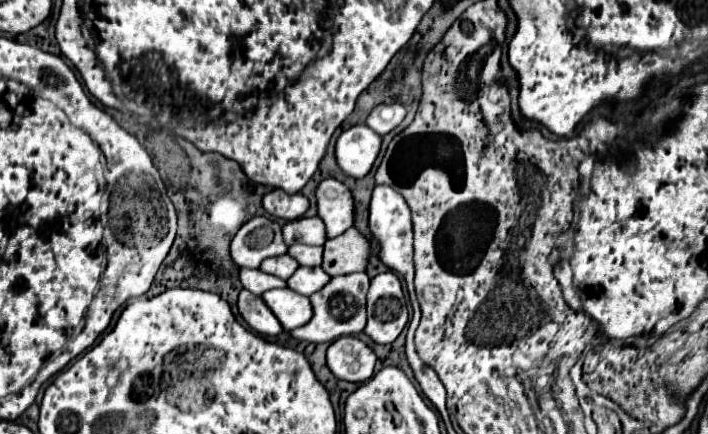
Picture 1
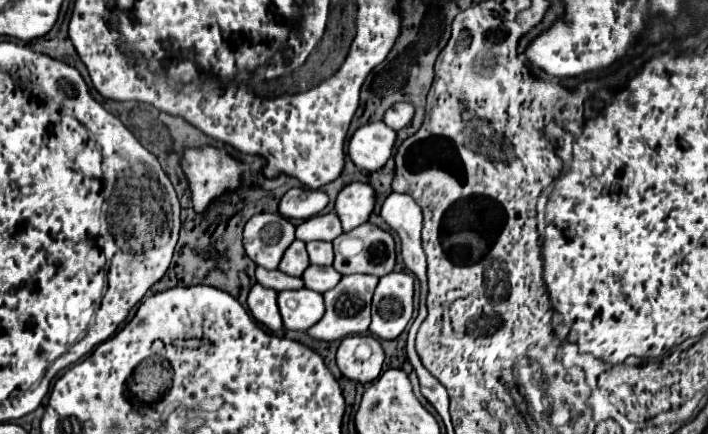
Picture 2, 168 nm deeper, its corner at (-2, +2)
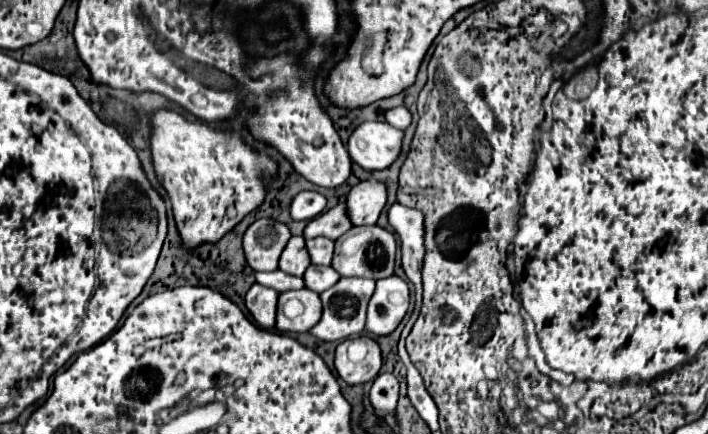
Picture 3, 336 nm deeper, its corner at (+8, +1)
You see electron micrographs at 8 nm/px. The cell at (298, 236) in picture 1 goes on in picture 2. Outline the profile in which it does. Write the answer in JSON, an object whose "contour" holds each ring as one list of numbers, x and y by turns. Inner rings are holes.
{"contour":[[328,213,328,215,314,215,306,221,302,221,298,227,296,227,296,239,308,243,308,241,314,241,314,239,320,239,320,241,332,241,334,237,338,237,342,233,342,227,340,227,340,221,334,213]]}

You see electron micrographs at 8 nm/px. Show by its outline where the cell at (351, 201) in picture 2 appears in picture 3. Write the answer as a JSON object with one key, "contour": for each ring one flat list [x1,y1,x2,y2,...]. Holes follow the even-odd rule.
{"contour":[[364,180,356,184,348,194,348,212,354,226,372,226,378,222,382,208,388,202,386,184,380,180]]}

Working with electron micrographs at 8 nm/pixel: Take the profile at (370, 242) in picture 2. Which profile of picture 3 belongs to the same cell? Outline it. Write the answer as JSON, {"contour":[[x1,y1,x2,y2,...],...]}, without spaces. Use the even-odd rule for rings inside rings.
{"contour":[[354,226,354,230,350,230,350,232,356,232,356,248,354,248,354,240,348,240,348,236,338,238,332,268,336,268,336,272,340,276,360,276,360,278,372,278,372,280,392,276,394,274,394,260,396,260,396,238,394,238,394,234,380,228,380,226]]}

